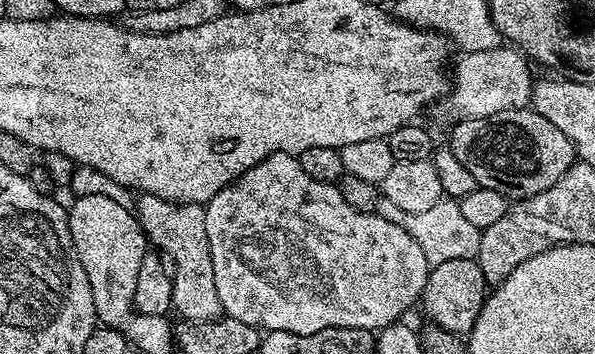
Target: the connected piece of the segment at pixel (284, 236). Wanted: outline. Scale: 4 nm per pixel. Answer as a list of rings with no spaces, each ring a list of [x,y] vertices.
[[[271,155],[258,165],[254,165],[246,173],[242,173],[230,185],[226,185],[204,207],[206,213],[206,237],[210,241],[210,257],[214,263],[214,285],[218,289],[218,301],[224,306],[223,314],[230,319],[237,319],[251,327],[259,327],[265,332],[285,331],[309,335],[331,327],[361,327],[375,332],[397,322],[400,315],[412,302],[419,300],[424,293],[426,277],[430,266],[426,255],[422,253],[422,245],[418,245],[410,233],[391,221],[386,221],[377,213],[358,213],[342,201],[339,186],[314,181],[314,177],[302,169],[299,158],[294,155]]]

